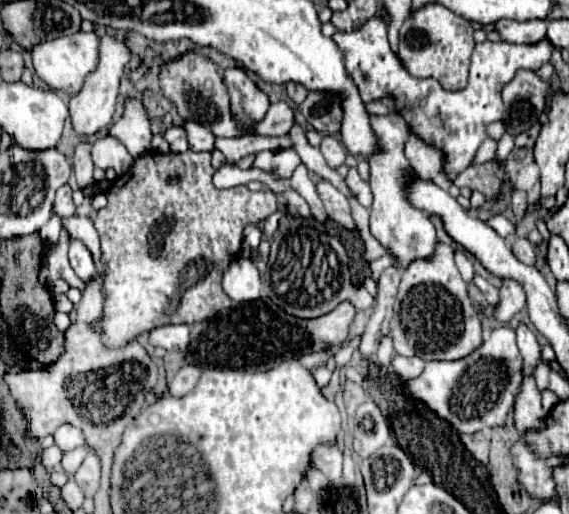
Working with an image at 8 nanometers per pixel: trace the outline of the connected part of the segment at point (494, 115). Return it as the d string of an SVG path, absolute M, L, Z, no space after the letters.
M381 17L369 19L361 29L351 33L335 33L335 45L343 53L343 63L347 73L357 85L361 99L373 101L381 97L393 97L397 111L405 117L411 131L419 135L425 143L439 147L447 157L447 173L451 179L459 171L471 165L471 159L487 137L485 127L501 119L501 89L513 79L517 69L539 69L551 57L553 45L543 39L535 45L511 45L507 41L491 43L483 41L475 45L471 57L471 75L465 91L443 91L435 79L417 79L407 73L403 63L391 53L387 41L387 25Z

